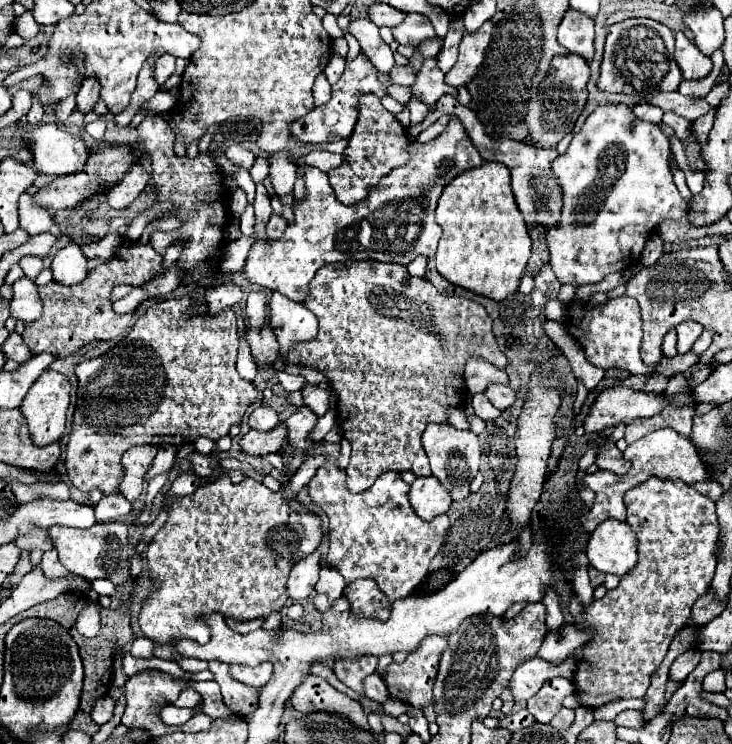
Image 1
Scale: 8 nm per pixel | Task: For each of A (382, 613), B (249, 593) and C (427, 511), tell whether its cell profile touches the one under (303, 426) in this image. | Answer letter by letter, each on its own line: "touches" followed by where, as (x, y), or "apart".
A: touches (376, 585)
B: touches (319, 467)
C: touches (416, 513)

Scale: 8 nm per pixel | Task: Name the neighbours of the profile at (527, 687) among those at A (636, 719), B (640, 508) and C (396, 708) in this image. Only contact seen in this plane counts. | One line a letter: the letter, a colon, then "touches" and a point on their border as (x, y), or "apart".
A: apart
B: touches (576, 666)
C: apart

